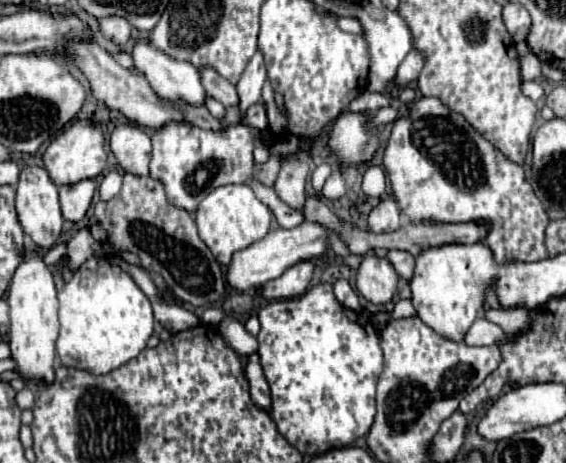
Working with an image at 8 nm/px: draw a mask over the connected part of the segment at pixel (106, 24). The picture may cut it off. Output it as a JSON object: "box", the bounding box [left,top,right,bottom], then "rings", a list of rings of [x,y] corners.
{"box":[99,17,131,45],"rings":[[[105,17],[99,21],[99,29],[103,37],[115,45],[125,45],[131,37],[131,25],[123,17]]]}

